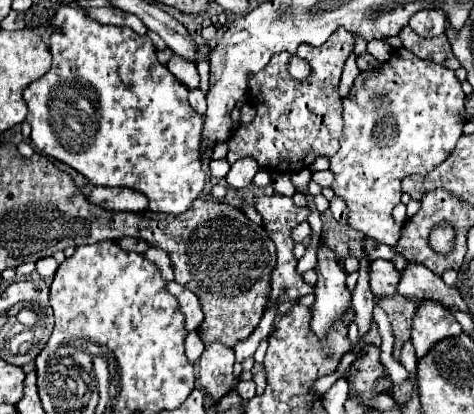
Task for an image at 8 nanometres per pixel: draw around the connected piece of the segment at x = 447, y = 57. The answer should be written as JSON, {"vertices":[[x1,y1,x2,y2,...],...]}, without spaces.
{"vertices":[[408,26,406,30,402,30,400,34,402,46,406,50,410,50,412,54,416,54,422,60,430,60,436,62,440,66,446,66,450,70,458,70,458,60,454,58,452,50,450,50,450,42,446,42,446,36,438,36,438,38,420,38,418,34,412,32,412,28]]}

